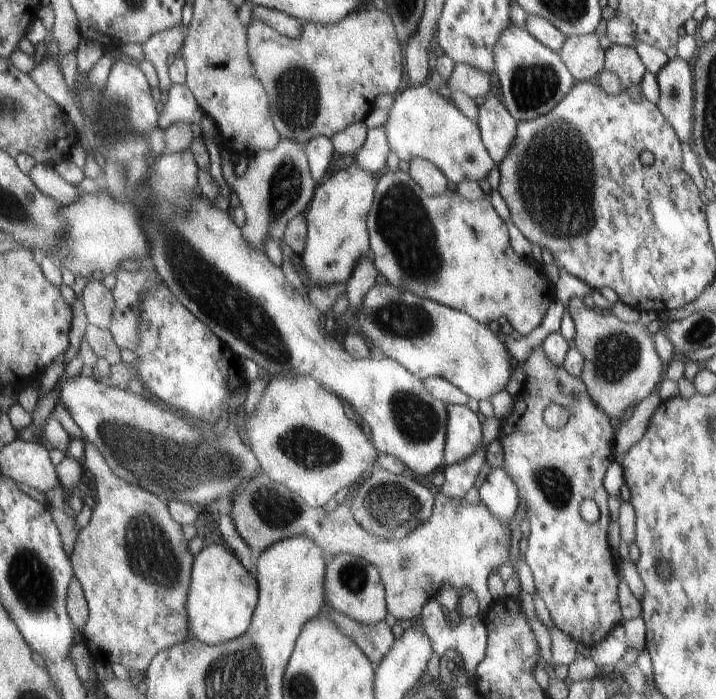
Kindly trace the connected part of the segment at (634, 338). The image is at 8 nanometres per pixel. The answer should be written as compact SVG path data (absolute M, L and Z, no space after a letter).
M569 298L566 311L574 326L573 346L582 353L583 366L579 378L586 387L587 396L609 421L620 423L636 404L655 391L665 368L654 349L654 342L644 330L647 316L637 324L626 324L614 315L603 316L585 307L579 298Z

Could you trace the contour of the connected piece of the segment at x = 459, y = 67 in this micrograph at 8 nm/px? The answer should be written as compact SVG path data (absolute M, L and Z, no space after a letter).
M456 64L454 73L446 82L451 92L461 91L472 99L477 96L487 97L491 90L491 80L486 72L468 64Z

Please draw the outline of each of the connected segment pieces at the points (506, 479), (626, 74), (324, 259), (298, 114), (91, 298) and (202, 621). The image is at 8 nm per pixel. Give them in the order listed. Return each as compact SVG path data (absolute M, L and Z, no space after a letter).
M493 468L480 486L479 494L481 502L496 517L508 525L515 518L521 504L521 495L515 481L505 469Z
M611 45L604 50L603 70L616 76L623 90L639 86L646 71L633 47Z
M353 162L350 167L341 169L323 184L317 185L314 200L306 212L308 237L305 252L301 255L308 272L308 280L305 281L307 286L346 283L353 276L355 265L363 257L373 257L367 218L374 203L377 177L365 170L359 163Z
M359 8L355 12L351 12L345 19L340 20L337 24L322 25L317 23L306 23L304 26L304 33L298 39L291 39L290 37L283 36L277 29L271 28L269 23L259 19L252 19L248 27L249 48L250 57L254 62L256 68L256 75L263 83L263 86L267 90L267 94L270 96L272 117L274 118L275 126L282 134L282 138L290 138L296 140L300 145L305 146L310 140L313 140L316 136L327 135L329 138L337 135L338 132L349 128L353 123L358 123L369 114L375 106L375 100L377 96L381 94L395 94L403 82L403 57L404 48L400 43L398 32L396 31L394 20L385 12L376 10L374 8Z
M91 279L83 291L82 304L89 324L103 330L110 328L117 308L114 292L103 282Z
M226 544L204 546L194 558L190 594L186 602L191 635L208 645L226 643L243 636L254 622L260 590L258 578L239 562Z

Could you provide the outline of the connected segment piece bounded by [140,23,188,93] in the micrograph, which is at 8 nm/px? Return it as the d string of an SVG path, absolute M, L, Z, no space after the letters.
M181 23L152 36L146 43L140 44L144 59L149 61L155 70L160 93L165 90L169 92L174 85L170 77L169 54L178 54L184 47L184 40L187 37L188 25Z

